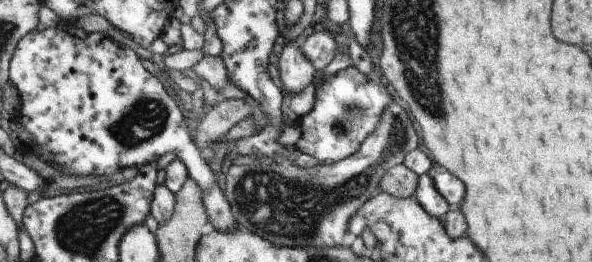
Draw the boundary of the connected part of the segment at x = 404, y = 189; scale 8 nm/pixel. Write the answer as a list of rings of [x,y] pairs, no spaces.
[[[406,163],[390,169],[382,181],[382,190],[398,198],[417,196],[420,174]]]

